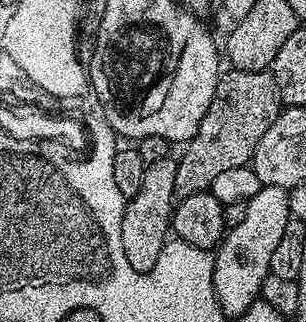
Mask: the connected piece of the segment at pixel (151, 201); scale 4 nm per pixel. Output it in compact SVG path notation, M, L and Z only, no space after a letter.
M168 157L147 164L145 178L137 197L126 200L124 217L121 218L121 249L125 249L125 261L138 271L151 271L161 257L161 249L169 242L171 231L171 212L175 210L177 196L178 162Z

